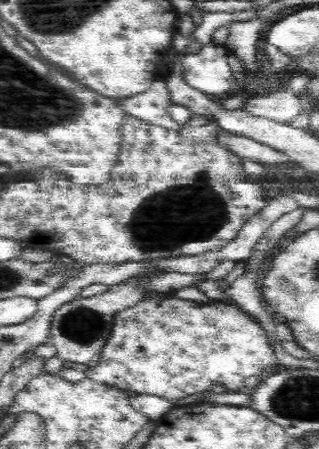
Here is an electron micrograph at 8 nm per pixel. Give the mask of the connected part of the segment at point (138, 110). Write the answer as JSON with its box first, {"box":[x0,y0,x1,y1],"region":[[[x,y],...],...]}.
{"box":[119,79,185,131],"region":[[[165,79],[156,80],[149,90],[143,91],[143,93],[121,98],[119,104],[121,104],[121,108],[127,110],[129,116],[142,119],[149,124],[175,131],[181,131],[181,127],[185,127],[185,125],[178,124],[167,113],[170,97]]]}

